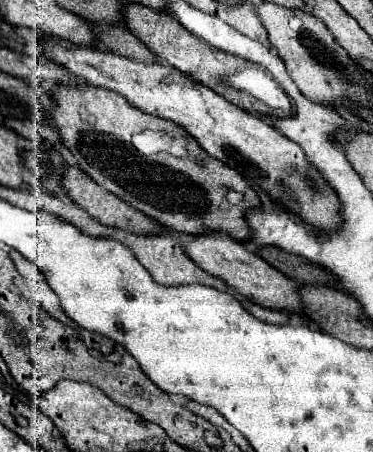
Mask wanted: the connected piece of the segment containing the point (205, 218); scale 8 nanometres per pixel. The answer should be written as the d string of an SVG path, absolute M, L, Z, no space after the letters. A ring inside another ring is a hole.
M58 85L54 99L58 101L58 107L54 109L52 119L58 125L64 145L72 151L78 167L98 185L174 231L186 235L228 233L236 241L248 241L252 237L246 223L246 211L260 207L260 197L238 171L212 159L204 149L198 149L194 139L186 145L186 157L174 157L170 153L142 157L132 145L132 135L136 131L182 131L182 127L168 119L148 115L130 105L122 95L94 85ZM196 159L204 161L204 167L198 167ZM228 189L242 193L244 201L232 205L226 199Z

